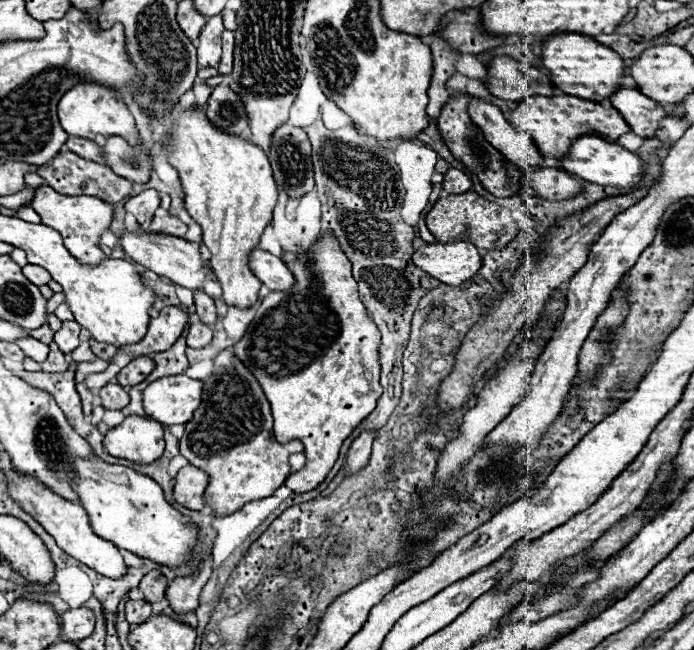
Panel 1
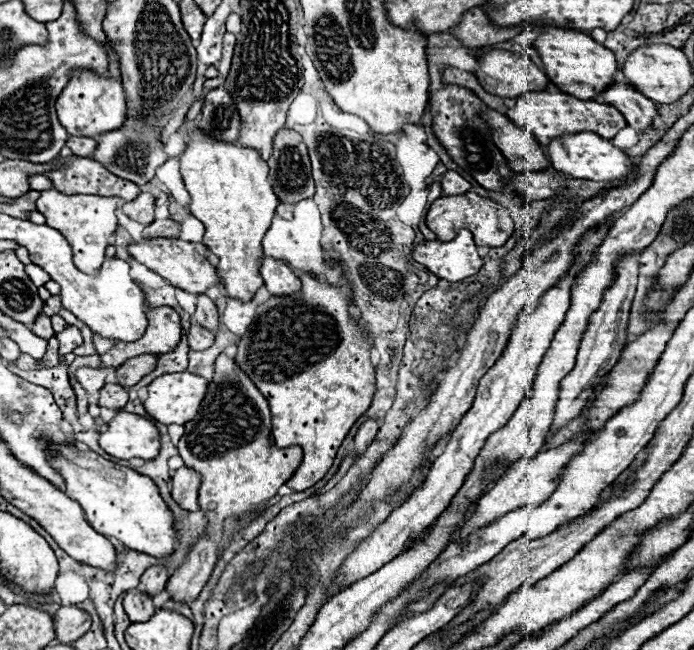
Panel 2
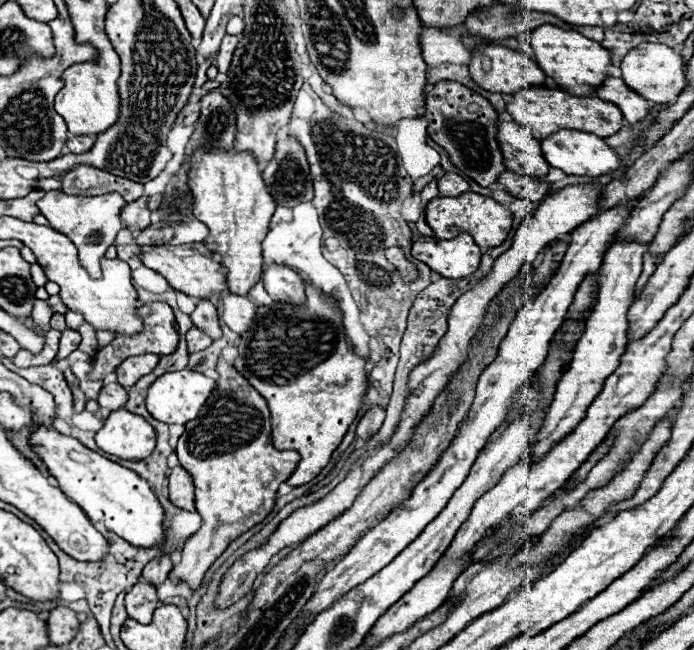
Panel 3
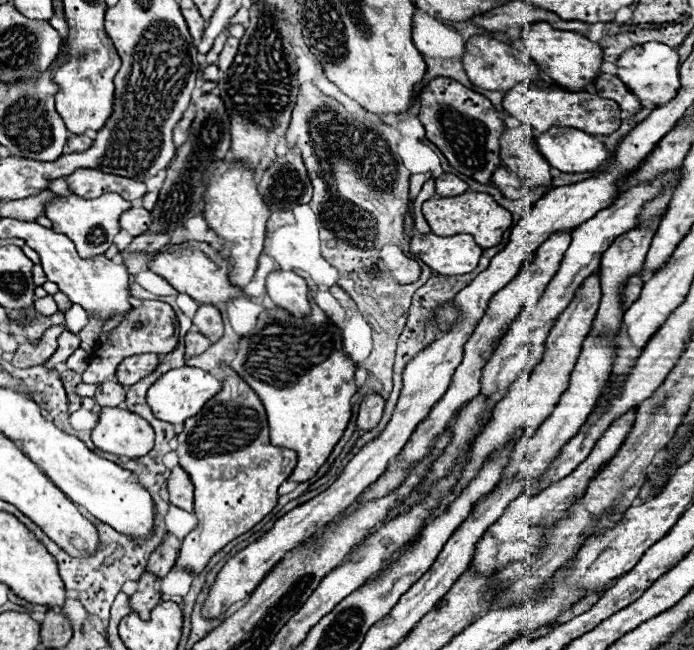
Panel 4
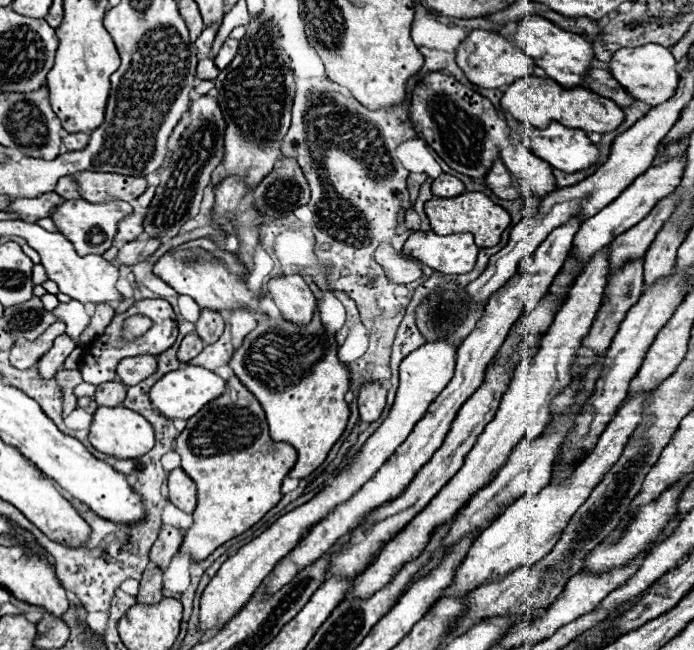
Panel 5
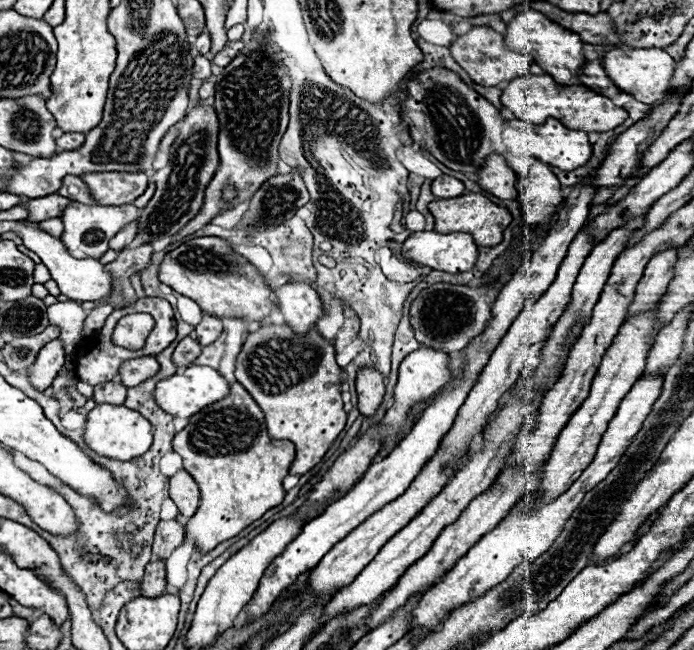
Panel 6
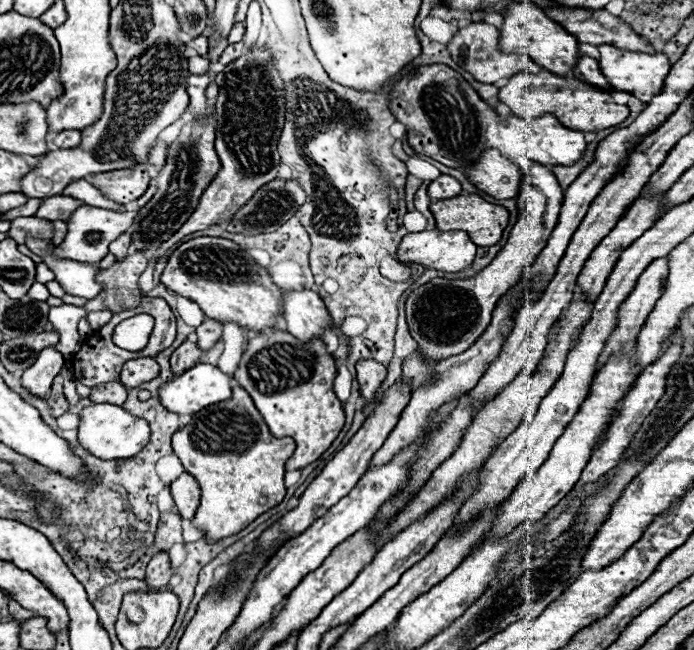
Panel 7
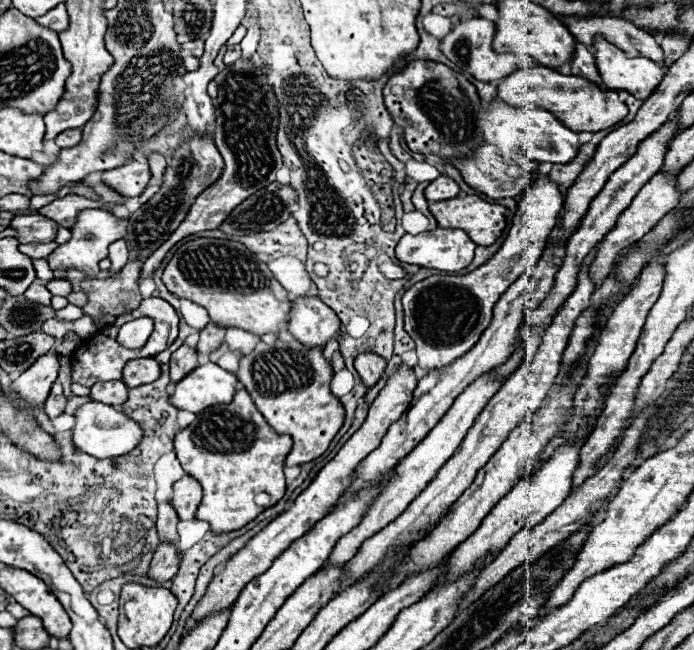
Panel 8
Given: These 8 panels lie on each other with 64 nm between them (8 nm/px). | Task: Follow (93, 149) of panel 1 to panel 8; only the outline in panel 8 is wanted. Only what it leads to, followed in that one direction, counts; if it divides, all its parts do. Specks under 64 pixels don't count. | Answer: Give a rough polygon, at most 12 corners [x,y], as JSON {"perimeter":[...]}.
{"perimeter":[[64,130],[56,136],[60,148],[80,144],[82,130]]}

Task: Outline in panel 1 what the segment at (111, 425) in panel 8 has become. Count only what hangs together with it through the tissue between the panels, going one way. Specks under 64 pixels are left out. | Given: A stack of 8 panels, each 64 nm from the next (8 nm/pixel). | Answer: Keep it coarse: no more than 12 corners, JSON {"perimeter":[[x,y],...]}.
{"perimeter":[[124,416],[104,434],[108,454],[152,464],[164,452],[162,424]]}

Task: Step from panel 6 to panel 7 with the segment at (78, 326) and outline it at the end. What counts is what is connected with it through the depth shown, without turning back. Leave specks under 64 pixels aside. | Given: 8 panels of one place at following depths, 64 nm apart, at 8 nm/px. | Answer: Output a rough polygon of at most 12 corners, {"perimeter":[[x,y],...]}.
{"perimeter":[[70,304],[50,308],[50,322],[64,340],[56,350],[66,358],[80,348],[78,320],[84,308]]}

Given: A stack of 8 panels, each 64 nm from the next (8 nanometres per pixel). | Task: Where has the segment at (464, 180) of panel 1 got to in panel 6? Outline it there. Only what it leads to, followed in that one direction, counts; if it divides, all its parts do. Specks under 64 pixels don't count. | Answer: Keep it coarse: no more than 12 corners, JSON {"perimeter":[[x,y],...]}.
{"perimeter":[[442,174],[432,182],[434,198],[464,194],[458,178]]}

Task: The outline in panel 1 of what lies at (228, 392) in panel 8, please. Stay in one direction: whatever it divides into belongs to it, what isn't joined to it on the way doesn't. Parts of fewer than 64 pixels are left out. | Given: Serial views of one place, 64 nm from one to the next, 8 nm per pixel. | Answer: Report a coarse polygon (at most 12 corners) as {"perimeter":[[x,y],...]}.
{"perimeter":[[164,376],[144,388],[146,416],[186,424],[202,380]]}

